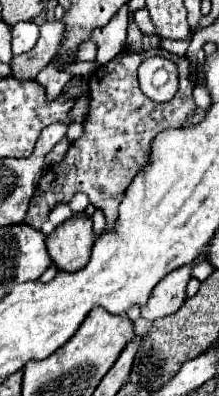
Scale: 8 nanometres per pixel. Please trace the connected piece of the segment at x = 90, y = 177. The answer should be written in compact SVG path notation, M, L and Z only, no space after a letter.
M122 51L116 59L100 65L90 75L90 111L84 119L84 133L70 145L64 159L50 165L46 175L40 179L34 199L30 199L30 209L24 219L26 225L40 229L42 223L48 221L48 213L58 203L70 203L76 193L86 193L90 203L104 213L106 225L114 227L118 219L118 203L134 175L146 167L154 135L162 133L162 129L184 127L190 121L196 111L196 103L192 99L194 83L190 81L190 61L186 57L172 55L170 61L174 61L180 71L180 89L172 101L156 103L142 95L138 85L138 65L144 61L142 57L144 53Z

